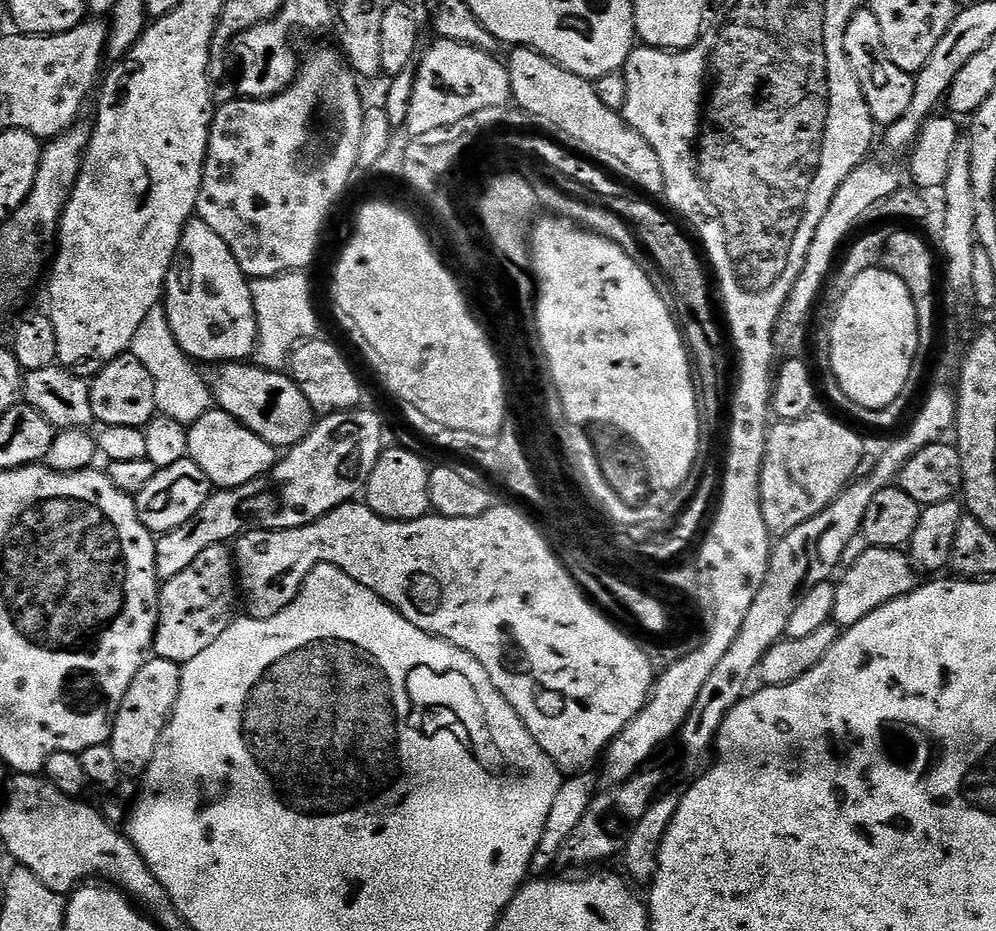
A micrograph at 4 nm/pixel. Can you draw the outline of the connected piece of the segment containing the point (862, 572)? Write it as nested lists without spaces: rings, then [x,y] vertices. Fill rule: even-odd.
[[[867,548],[865,553],[853,565],[843,569],[844,577],[835,581],[833,621],[841,629],[852,628],[866,614],[878,610],[878,606],[886,606],[894,598],[902,598],[917,588],[917,565],[903,551],[895,548]],[[904,555],[904,556],[903,556]]]

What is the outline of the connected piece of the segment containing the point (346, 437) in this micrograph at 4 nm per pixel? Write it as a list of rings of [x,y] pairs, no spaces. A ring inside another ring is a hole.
[[[361,406],[321,415],[313,423],[310,434],[306,434],[306,438],[302,438],[302,442],[293,448],[287,449],[270,473],[270,480],[280,487],[280,509],[269,518],[267,527],[272,530],[294,530],[330,514],[330,510],[338,506],[353,503],[363,493],[370,474],[374,474],[374,466],[378,466],[378,458],[385,447],[384,424],[374,409]]]

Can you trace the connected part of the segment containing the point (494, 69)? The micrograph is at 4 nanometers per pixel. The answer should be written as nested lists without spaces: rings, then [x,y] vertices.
[[[437,39],[435,43],[418,60],[406,125],[406,132],[412,138],[427,137],[427,132],[436,132],[451,124],[463,125],[476,110],[509,103],[512,94],[508,69],[497,57],[458,42]]]

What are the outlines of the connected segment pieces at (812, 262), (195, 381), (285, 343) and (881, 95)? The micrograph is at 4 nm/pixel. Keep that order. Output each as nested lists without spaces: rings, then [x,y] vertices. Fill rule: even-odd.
[[[872,163],[859,164],[852,171],[850,178],[846,178],[846,182],[842,182],[842,186],[838,186],[838,194],[834,194],[834,202],[830,202],[826,214],[822,214],[822,222],[818,222],[818,230],[814,230],[814,242],[810,242],[810,250],[806,254],[802,274],[792,287],[780,320],[776,323],[777,349],[784,350],[784,348],[803,346],[804,339],[808,336],[808,319],[812,316],[812,307],[816,304],[816,296],[818,300],[830,273],[833,271],[834,261],[837,259],[842,245],[853,235],[852,227],[864,220],[866,209],[874,206],[874,202],[882,202],[882,198],[890,198],[890,194],[901,191],[900,176],[890,165]]]
[[[158,306],[146,314],[142,326],[138,326],[138,334],[134,334],[130,354],[150,370],[154,378],[154,398],[159,415],[174,418],[174,422],[182,422],[186,426],[193,424],[202,414],[213,411],[214,392],[204,381],[199,372],[197,361],[193,360],[178,346],[174,334],[170,330],[168,315],[163,306]]]
[[[303,271],[283,272],[280,276],[271,276],[261,280],[253,279],[252,297],[256,303],[256,338],[257,346],[254,360],[261,368],[267,368],[270,372],[281,371],[290,359],[290,353],[297,344],[313,339],[320,328],[320,320],[316,317],[316,308],[312,305],[312,288]]]
[[[867,6],[860,8],[854,14],[854,18],[850,18],[850,26],[846,26],[844,45],[846,58],[866,98],[866,106],[870,106],[873,122],[878,126],[898,122],[898,118],[906,114],[910,98],[914,98],[914,76],[913,73],[902,70],[894,66],[894,62],[890,62],[890,54],[886,54],[886,42],[882,42],[882,30],[878,27],[878,18],[874,18],[871,8]]]

